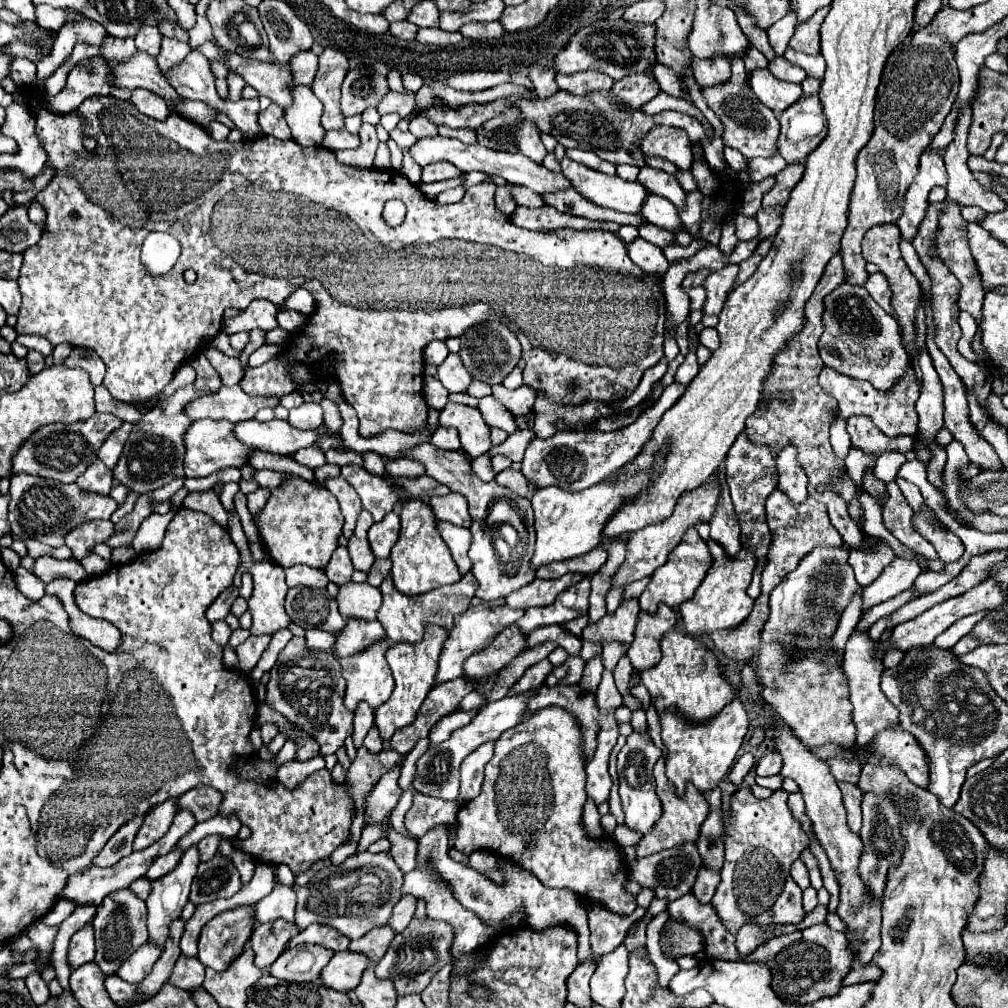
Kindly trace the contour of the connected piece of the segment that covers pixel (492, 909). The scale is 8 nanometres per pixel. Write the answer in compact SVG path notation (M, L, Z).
M436 825L432 827L422 839L418 839L418 863L416 867L434 867L436 873L440 875L442 881L446 881L446 885L450 885L452 895L456 901L460 901L466 909L474 911L476 915L480 915L488 925L492 925L496 931L502 929L502 919L508 917L510 913L518 911L518 909L526 909L528 917L526 917L526 925L534 927L534 929L546 929L548 925L570 925L578 931L578 957L580 961L592 961L598 963L602 957L594 955L590 949L590 941L588 941L588 917L586 917L586 905L584 901L570 893L568 889L550 889L544 887L532 873L524 871L522 867L505 859L504 857L497 857L498 862L503 862L503 873L505 881L502 887L494 885L492 881L488 881L484 875L472 871L470 867L464 867L456 861L452 861L448 857L448 831L444 825Z

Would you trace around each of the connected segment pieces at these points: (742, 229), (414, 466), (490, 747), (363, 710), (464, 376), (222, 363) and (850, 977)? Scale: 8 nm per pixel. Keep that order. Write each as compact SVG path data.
M738 214L736 217L736 237L746 241L746 239L754 239L758 235L758 223L750 217L744 217L742 214Z
M398 459L398 461L386 461L386 471L396 477L420 477L424 475L424 465L420 461L410 459Z
M488 741L486 745L480 745L474 753L470 753L470 757L464 759L462 763L462 777L460 777L460 795L456 799L458 805L464 805L468 801L472 801L482 787L482 779L484 779L484 765L492 759L494 755L494 743Z
M360 703L356 713L354 713L354 733L352 733L352 739L354 739L354 745L356 749L362 747L362 741L366 737L366 733L370 731L370 727L374 725L374 711L368 707L368 703Z
M450 353L444 363L438 367L436 377L440 379L440 383L450 391L450 393L464 393L466 387L470 385L472 377L466 373L460 355L458 353Z
M208 345L204 349L204 355L206 359L212 363L212 367L218 371L218 375L222 377L222 383L226 387L234 387L242 381L244 377L244 369L242 369L242 363L234 357L226 357L222 351L218 351L216 347Z
M852 961L850 965L850 973L842 979L842 987L846 985L856 985L856 983L866 983L866 981L874 981L876 977L880 977L882 971L878 967L874 967L872 963L862 965L858 961Z

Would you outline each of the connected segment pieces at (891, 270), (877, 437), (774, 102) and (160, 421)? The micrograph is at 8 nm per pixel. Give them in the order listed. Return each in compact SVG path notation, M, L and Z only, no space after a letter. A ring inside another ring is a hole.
M876 225L872 229L866 231L864 239L862 239L862 255L868 263L874 263L880 267L880 271L886 275L894 297L892 297L892 307L894 307L894 315L898 317L898 323L902 325L902 341L904 347L908 351L916 351L914 345L914 315L916 315L916 307L918 307L918 297L920 297L920 283L916 281L916 277L910 273L908 265L904 263L902 255L900 255L900 233L896 225Z
M850 417L846 423L846 431L850 435L850 445L856 449L862 449L868 455L880 457L884 451L900 451L908 453L912 451L914 437L886 437L878 427L874 427L869 417Z
M756 69L748 77L752 91L756 97L770 107L776 115L788 109L794 101L802 97L802 87L798 83L786 83L776 79L768 69Z
M188 385L184 389L178 389L172 397L162 399L142 415L138 423L132 425L130 437L126 439L126 447L122 449L122 457L118 459L118 465L112 469L114 479L118 479L124 487L136 491L136 493L148 493L164 487L172 479L184 477L184 443L182 437L186 429L190 427L192 419L184 413L184 407L194 397L204 395L204 391L194 389L194 385Z

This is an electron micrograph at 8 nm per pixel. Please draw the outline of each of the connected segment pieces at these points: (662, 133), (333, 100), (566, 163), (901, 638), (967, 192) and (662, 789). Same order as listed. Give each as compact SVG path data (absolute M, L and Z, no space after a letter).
M654 127L642 139L644 155L670 159L684 171L692 169L692 163L694 163L692 147L694 143L688 139L688 133L682 133L682 129L674 129L674 127Z
M326 49L320 55L320 69L312 83L312 91L324 107L322 125L326 131L340 129L340 121L344 121L344 117L340 115L340 87L344 81L344 65L348 73L348 59L336 49Z
M570 157L562 159L562 173L584 199L608 209L640 213L642 201L650 195L640 181L624 181L618 175L598 173Z
M990 575L990 579L986 579L984 583L976 585L974 589L970 589L970 591L958 595L958 597L952 597L952 599L948 599L948 601L938 603L938 605L930 607L928 611L924 611L922 615L914 617L914 619L910 619L910 621L906 621L906 623L900 623L900 625L892 631L892 639L890 639L890 641L896 643L896 647L902 649L902 651L908 651L908 649L912 649L912 647L916 647L916 645L930 645L944 629L948 629L948 627L950 627L952 623L956 623L958 619L962 619L962 617L966 617L966 615L972 615L972 613L978 613L978 611L982 611L982 609L998 607L998 605L1004 603L1004 597L1006 597L1006 595L1002 595L1002 593L998 591L996 583L994 583L994 575Z
M966 107L956 123L954 139L947 146L943 157L948 173L948 202L962 205L978 205L980 209L988 213L998 213L1006 209L1006 203L992 191L984 189L984 185L974 177L974 173L968 167L968 149L966 149L966 137L968 137L968 125L970 125L972 111Z
M648 721L648 731L650 731L650 737L652 737L654 745L664 751L664 757L660 757L658 763L656 763L656 767L654 767L656 789L658 789L658 797L660 797L660 801L662 801L662 817L660 817L660 821L656 821L654 829L650 829L650 833L646 833L646 837L642 837L640 843L636 845L636 859L648 857L648 855L658 853L658 851L662 851L662 849L670 849L670 847L682 845L684 841L696 843L698 833L700 833L700 825L704 823L704 819L708 817L708 811L710 811L710 805L708 805L708 801L704 799L704 795L690 782L686 784L686 793L683 797L676 795L674 785L672 785L672 783L668 781L668 777L664 775L666 747L664 747L662 737L660 737L660 721Z

